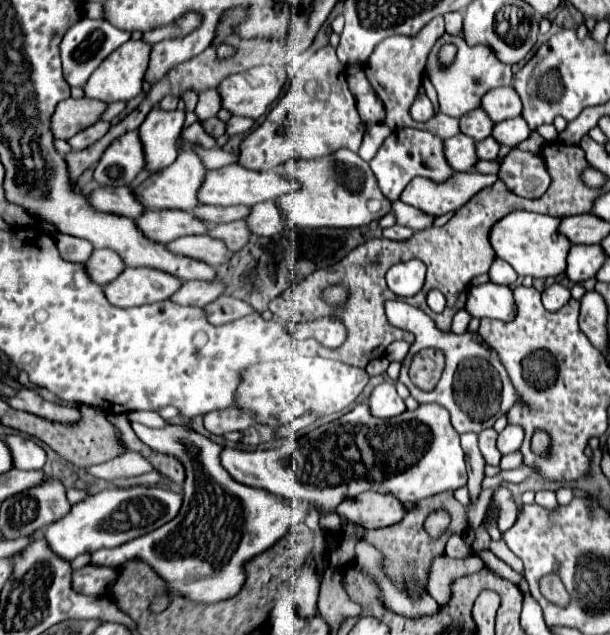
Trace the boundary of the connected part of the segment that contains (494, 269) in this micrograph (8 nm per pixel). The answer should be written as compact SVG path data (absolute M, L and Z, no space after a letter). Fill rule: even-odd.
M497 258L497 260L493 262L493 266L491 266L491 270L489 270L489 276L491 276L491 282L495 282L495 284L505 284L505 286L509 286L509 284L513 284L513 282L517 280L517 272L511 268L511 264L507 264L507 262L501 260L501 258Z

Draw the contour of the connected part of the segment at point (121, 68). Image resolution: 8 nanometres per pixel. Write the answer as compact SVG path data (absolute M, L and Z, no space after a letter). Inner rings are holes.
M129 40L123 46L119 46L109 58L103 60L103 64L91 74L91 78L85 84L85 94L87 98L97 98L107 104L117 102L117 100L131 100L143 92L143 76L147 72L149 64L149 54L151 54L151 44L143 40Z

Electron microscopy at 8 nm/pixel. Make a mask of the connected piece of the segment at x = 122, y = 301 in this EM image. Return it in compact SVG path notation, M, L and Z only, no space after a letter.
M147 266L125 268L115 282L105 286L105 296L119 308L131 308L169 300L181 286L183 282L179 278L173 278L173 274L165 274L163 270Z

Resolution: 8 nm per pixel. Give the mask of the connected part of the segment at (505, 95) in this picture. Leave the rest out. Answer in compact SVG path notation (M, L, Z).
M503 86L497 90L489 90L489 94L483 96L481 108L489 114L493 122L501 122L507 118L521 116L521 98L517 98L513 86Z

